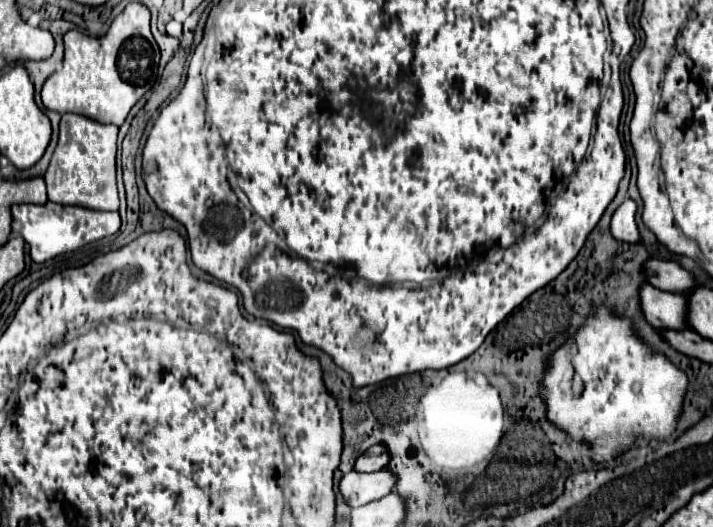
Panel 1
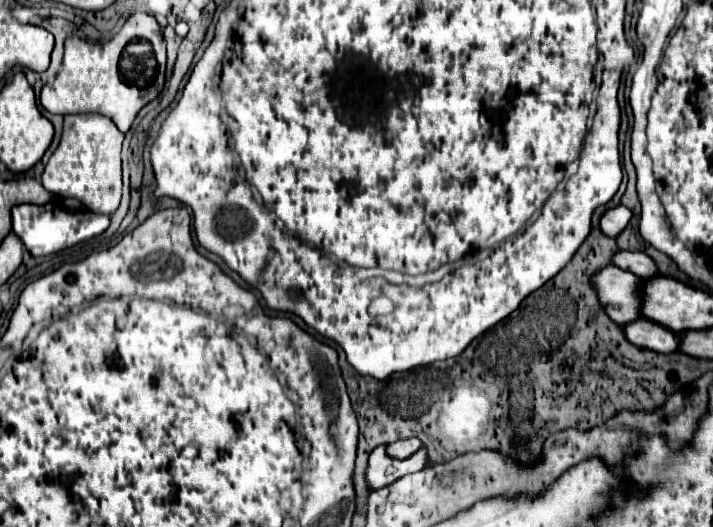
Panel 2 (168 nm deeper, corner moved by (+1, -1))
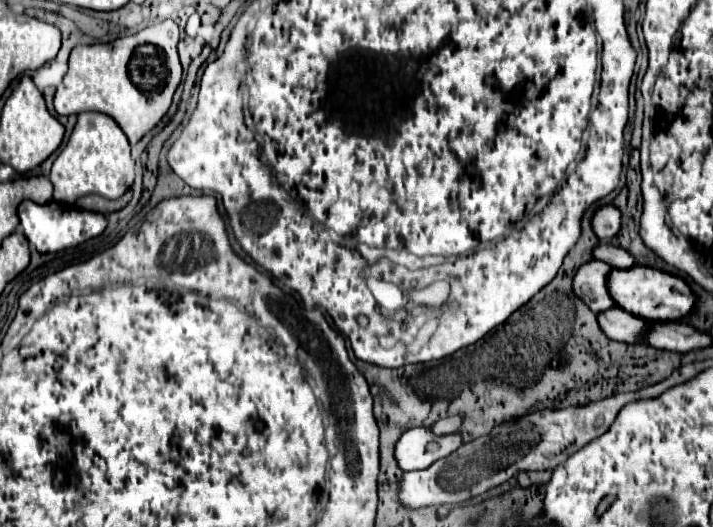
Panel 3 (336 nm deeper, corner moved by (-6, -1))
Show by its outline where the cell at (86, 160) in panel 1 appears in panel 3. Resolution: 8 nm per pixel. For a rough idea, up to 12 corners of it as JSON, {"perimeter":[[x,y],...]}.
{"perimeter":[[77,116],[55,158],[55,200],[119,200],[135,178],[125,132]]}

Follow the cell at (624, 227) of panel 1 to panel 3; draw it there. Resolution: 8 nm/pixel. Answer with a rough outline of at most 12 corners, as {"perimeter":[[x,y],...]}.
{"perimeter":[[613,204],[599,208],[593,230],[609,242],[621,230],[621,210]]}

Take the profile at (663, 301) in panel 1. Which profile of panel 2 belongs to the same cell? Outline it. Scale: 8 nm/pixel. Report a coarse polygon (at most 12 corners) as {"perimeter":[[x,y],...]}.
{"perimeter":[[616,266],[594,290],[618,324],[640,318],[640,278]]}

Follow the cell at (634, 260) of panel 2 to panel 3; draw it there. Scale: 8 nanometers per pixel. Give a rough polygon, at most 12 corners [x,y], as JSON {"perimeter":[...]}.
{"perimeter":[[601,242],[593,258],[619,270],[637,266],[625,248]]}

